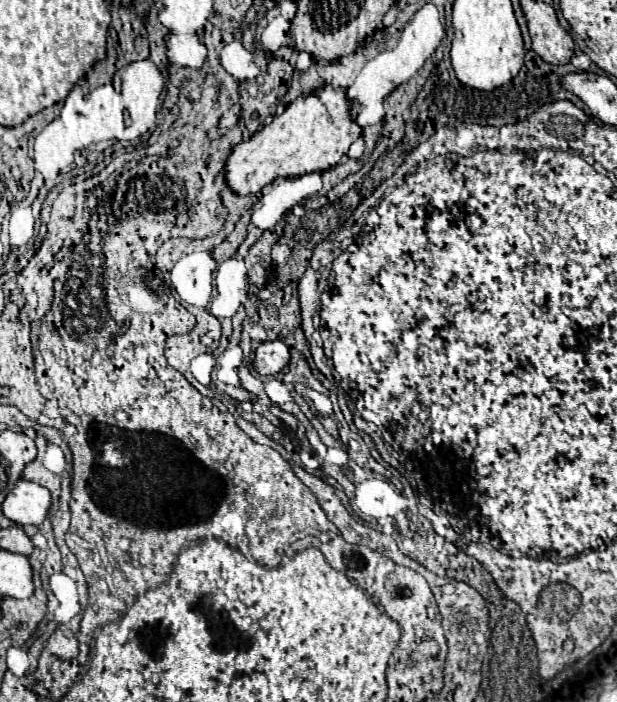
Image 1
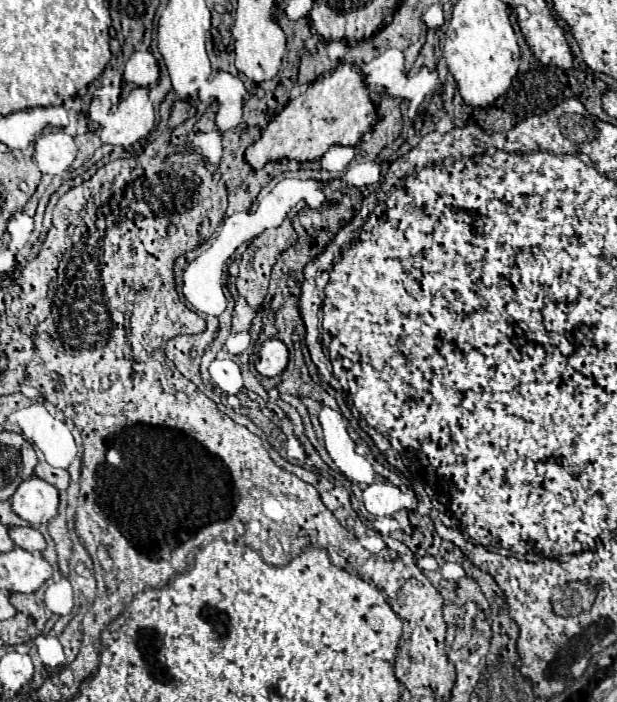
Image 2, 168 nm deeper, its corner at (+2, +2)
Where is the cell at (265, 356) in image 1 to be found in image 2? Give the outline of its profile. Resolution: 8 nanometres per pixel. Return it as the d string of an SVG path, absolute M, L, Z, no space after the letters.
M266 340L260 348L260 354L256 360L256 370L266 378L274 378L284 372L286 364L288 364L286 344L280 340Z

